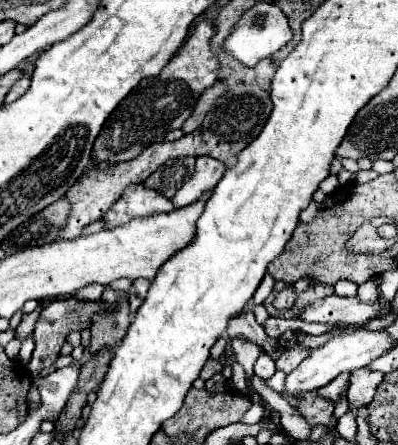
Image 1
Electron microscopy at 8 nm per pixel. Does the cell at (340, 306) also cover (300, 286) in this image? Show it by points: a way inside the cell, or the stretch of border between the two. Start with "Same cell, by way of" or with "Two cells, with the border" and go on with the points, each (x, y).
Two cells, with the border (295, 317), (297, 312), (304, 310), (304, 307), (309, 302), (334, 294)

